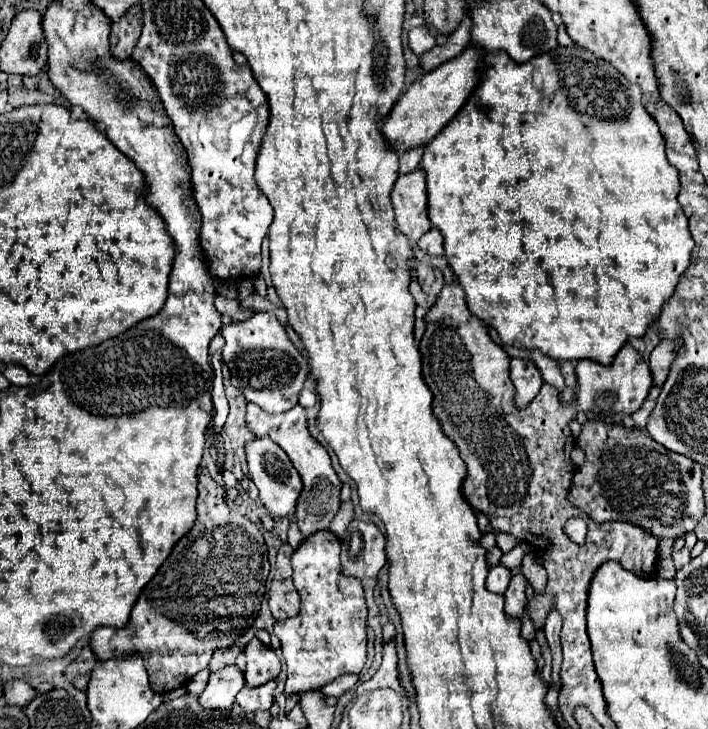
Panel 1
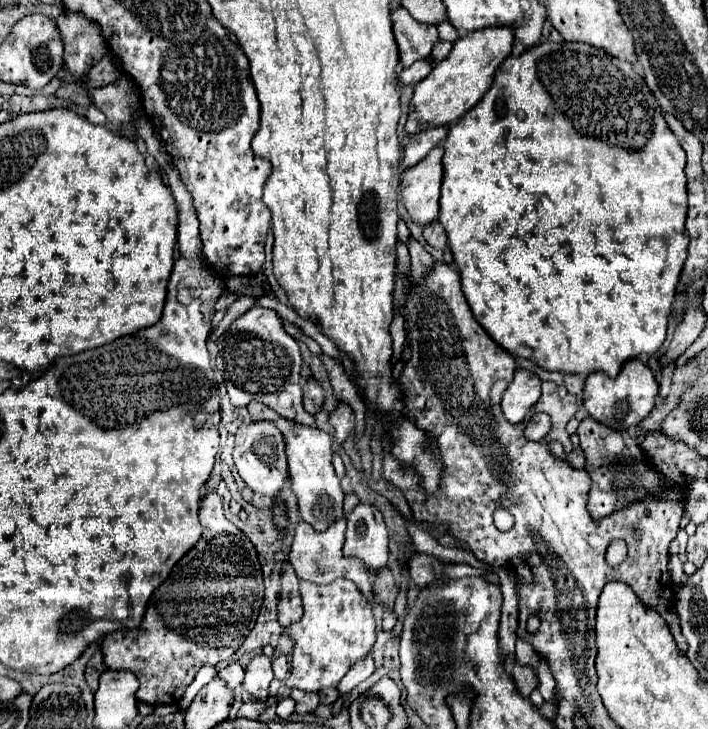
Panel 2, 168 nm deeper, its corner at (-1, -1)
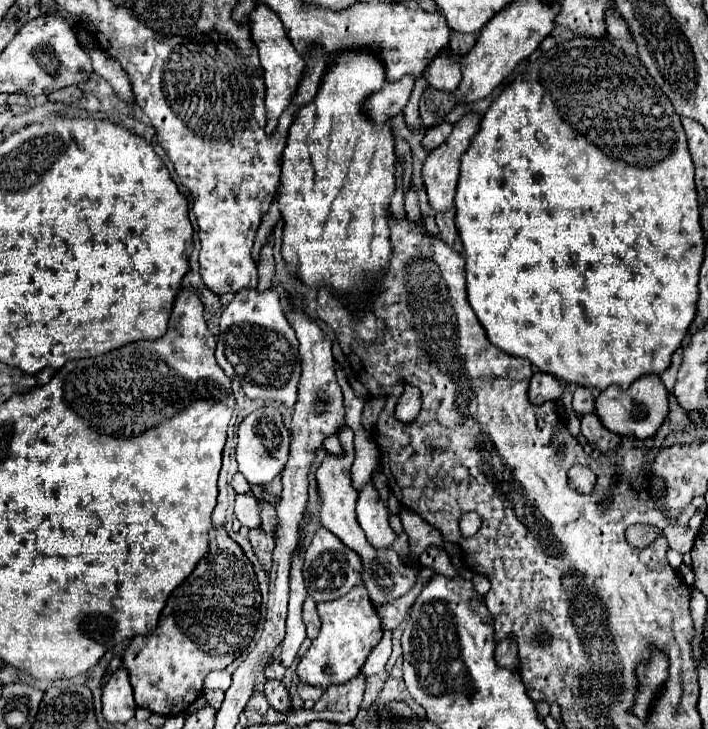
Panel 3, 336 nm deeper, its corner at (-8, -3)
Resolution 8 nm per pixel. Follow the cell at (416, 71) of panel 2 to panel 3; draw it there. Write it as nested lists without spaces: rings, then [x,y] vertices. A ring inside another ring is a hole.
[[[403,77],[401,81],[387,83],[383,91],[373,93],[373,97],[369,97],[367,113],[373,117],[373,121],[379,123],[385,121],[387,117],[395,117],[407,105],[413,87],[415,87],[415,77]]]

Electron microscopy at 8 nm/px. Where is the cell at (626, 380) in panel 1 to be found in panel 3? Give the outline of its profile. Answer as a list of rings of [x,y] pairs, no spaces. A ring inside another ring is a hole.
[[[643,375],[637,381],[631,383],[631,387],[623,393],[617,387],[609,387],[607,391],[601,391],[601,395],[595,399],[595,411],[601,419],[601,423],[623,437],[637,437],[647,439],[653,437],[655,431],[661,427],[669,413],[669,401],[667,401],[667,389],[659,375]]]

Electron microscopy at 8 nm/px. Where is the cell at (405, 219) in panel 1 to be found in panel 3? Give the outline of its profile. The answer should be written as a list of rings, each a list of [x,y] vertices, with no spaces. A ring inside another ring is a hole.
[[[467,113],[461,121],[455,123],[455,129],[449,135],[449,139],[443,145],[439,145],[437,149],[433,149],[423,163],[421,177],[423,177],[423,183],[425,183],[429,205],[437,213],[453,207],[453,195],[455,195],[455,185],[457,185],[457,177],[459,177],[459,161],[461,161],[461,155],[467,151],[473,135],[477,133],[477,127],[479,127],[479,115],[477,113]]]

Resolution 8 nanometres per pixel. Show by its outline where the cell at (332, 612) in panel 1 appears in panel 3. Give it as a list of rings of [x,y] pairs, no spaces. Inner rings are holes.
[[[353,587],[339,601],[317,603],[317,611],[321,617],[321,631],[319,631],[317,639],[313,639],[309,651],[301,657],[297,675],[303,685],[327,689],[333,683],[347,683],[355,675],[359,675],[367,655],[381,641],[383,627],[381,627],[381,619],[377,617],[377,611],[375,611],[365,587]],[[325,665],[333,667],[331,677],[323,675]]]

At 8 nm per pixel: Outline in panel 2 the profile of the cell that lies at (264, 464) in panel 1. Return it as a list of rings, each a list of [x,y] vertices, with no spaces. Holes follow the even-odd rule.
[[[252,421],[252,423],[242,425],[236,431],[234,439],[236,439],[234,467],[238,469],[238,475],[244,479],[244,483],[256,493],[278,497],[278,493],[288,477],[284,437],[282,437],[280,429],[272,421]]]

